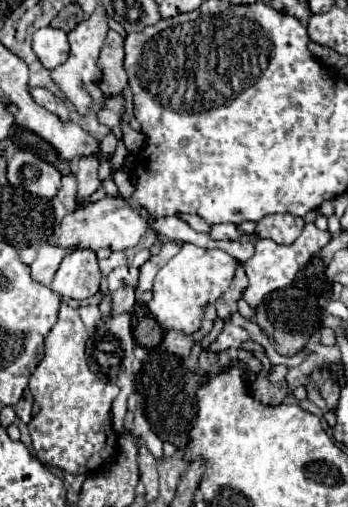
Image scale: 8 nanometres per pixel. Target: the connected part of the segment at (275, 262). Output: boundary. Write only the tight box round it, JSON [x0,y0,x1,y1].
[243,223,331,307]

